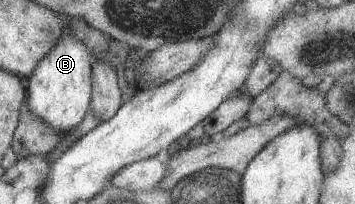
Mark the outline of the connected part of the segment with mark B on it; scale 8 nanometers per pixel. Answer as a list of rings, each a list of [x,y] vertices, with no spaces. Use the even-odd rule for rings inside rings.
[[[65,33],[54,42],[28,76],[25,104],[45,125],[52,126],[60,133],[67,134],[67,131],[76,128],[91,110],[91,56],[83,41],[71,33]]]

